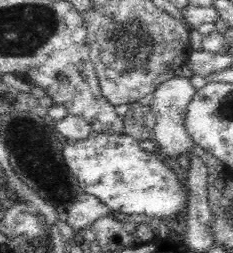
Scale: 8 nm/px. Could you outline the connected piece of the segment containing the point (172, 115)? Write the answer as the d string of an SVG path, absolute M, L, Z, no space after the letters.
M176 76L158 84L158 87L152 92L148 109L152 109L156 118L153 128L153 140L157 144L156 148L160 148L159 154L169 162L172 158L181 155L190 156L194 140L185 131L184 113L187 112L187 106L195 93L196 88L191 83L191 79Z

